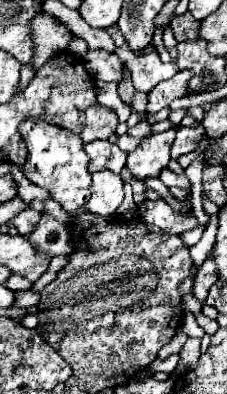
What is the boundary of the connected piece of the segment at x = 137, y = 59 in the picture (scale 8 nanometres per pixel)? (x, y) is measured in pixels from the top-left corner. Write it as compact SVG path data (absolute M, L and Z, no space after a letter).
M127 44L117 47L115 54L120 57L124 65L130 69L132 73L132 83L136 91L148 93L150 89L154 89L160 81L166 81L170 77L174 77L180 69L174 61L170 63L162 63L160 55L156 51L146 53L146 55L136 55L130 50Z

